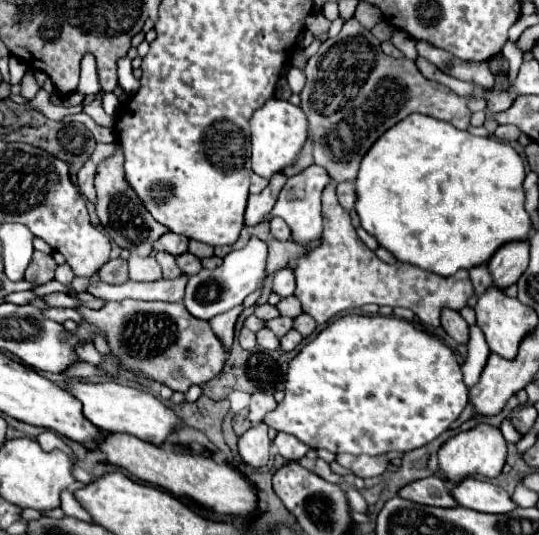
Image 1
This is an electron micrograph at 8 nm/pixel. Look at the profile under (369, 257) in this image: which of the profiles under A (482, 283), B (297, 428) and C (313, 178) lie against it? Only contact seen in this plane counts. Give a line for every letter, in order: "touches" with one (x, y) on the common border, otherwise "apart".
A: touches (470, 282)
B: touches (349, 311)
C: touches (321, 210)

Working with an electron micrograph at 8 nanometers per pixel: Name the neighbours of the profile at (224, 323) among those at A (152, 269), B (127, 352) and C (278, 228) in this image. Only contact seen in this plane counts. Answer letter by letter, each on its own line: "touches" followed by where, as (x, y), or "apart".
A: apart
B: touches (217, 336)
C: apart

